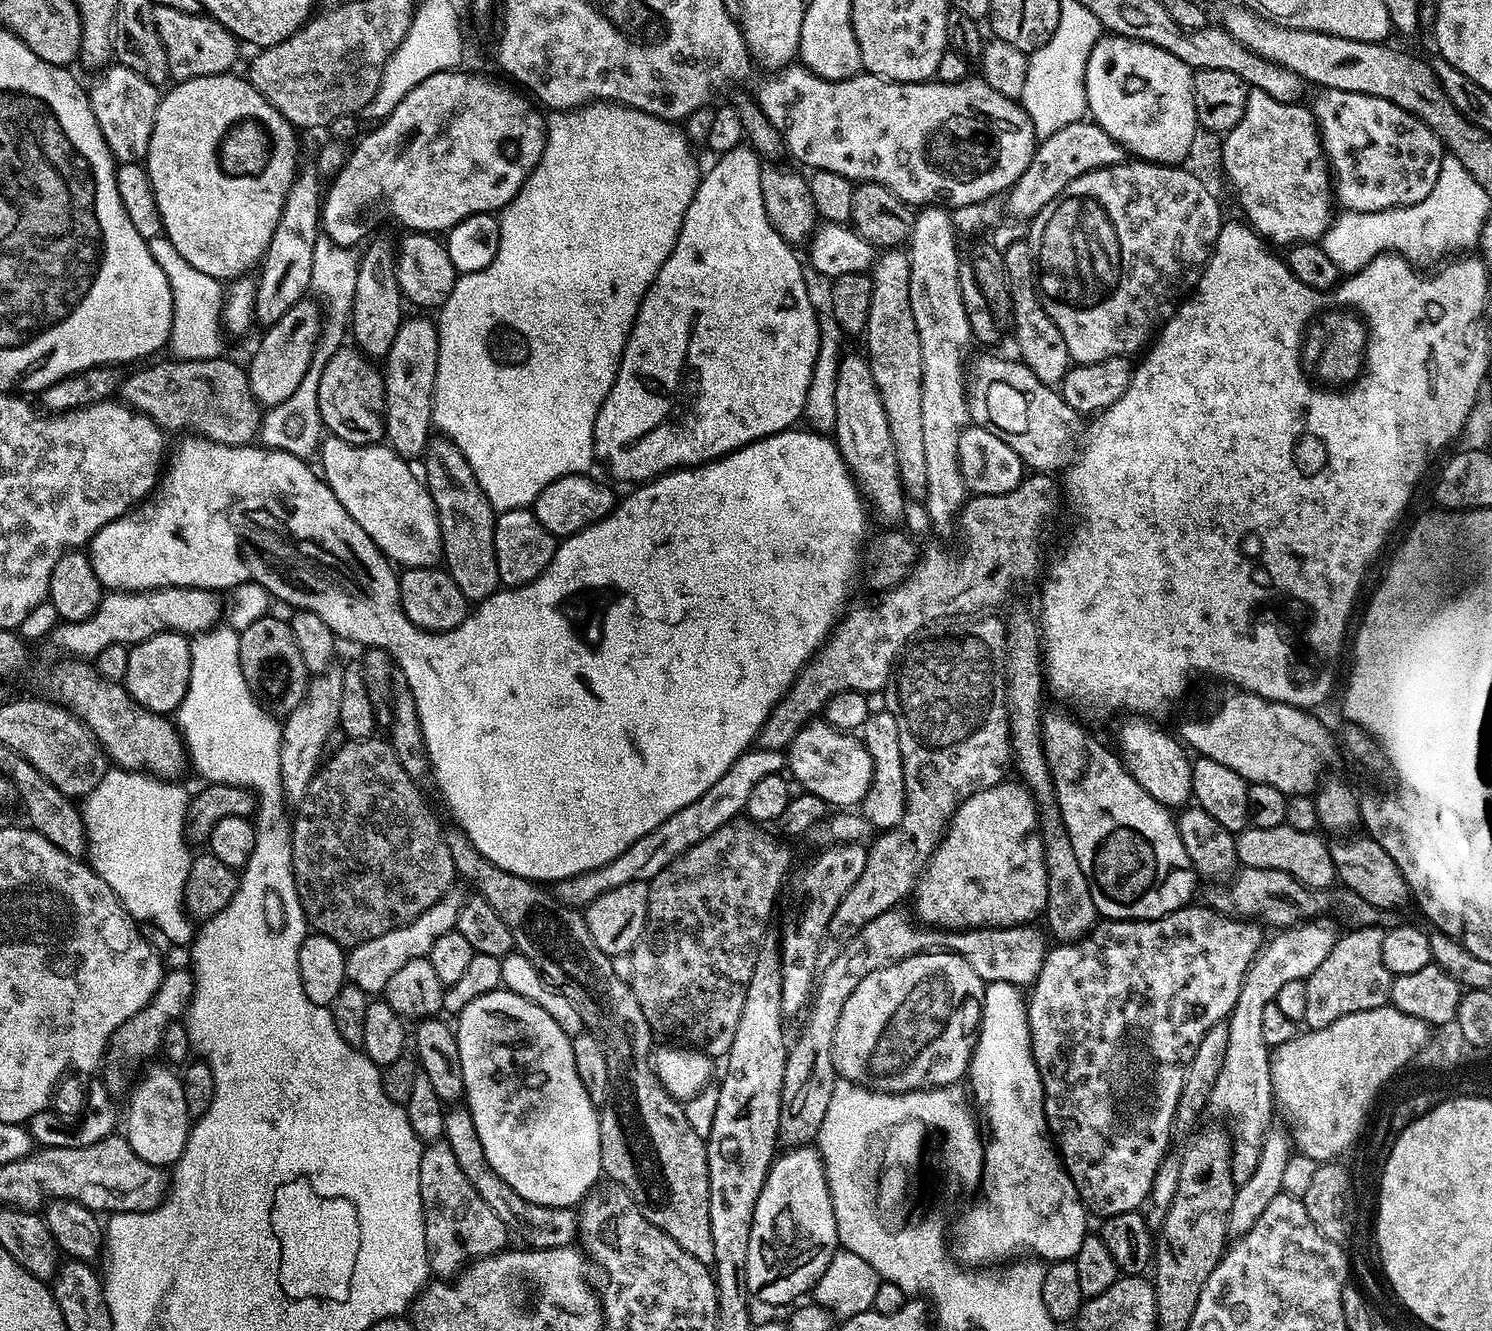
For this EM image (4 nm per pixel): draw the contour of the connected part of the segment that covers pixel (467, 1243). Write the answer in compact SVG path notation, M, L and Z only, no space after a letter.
M442 1138L423 1145L418 1166L418 1190L422 1194L426 1250L431 1275L436 1278L455 1278L474 1260L494 1256L509 1247L510 1230L486 1206L482 1194L470 1186L470 1178L462 1174L454 1150Z

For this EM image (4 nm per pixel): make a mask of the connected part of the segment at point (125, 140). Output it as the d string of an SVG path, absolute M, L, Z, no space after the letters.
M119 62L105 67L97 76L100 77L90 87L88 100L102 130L102 138L106 138L106 146L110 146L113 157L120 164L147 161L150 134L154 130L154 114L160 105L161 89L142 78L142 74L134 74L134 70Z

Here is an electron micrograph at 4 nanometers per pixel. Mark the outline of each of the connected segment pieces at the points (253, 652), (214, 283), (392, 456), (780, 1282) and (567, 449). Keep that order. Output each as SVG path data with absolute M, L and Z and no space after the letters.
M269 614L258 618L258 622L250 622L250 626L239 629L238 658L246 686L250 686L256 699L273 716L283 718L290 715L294 706L298 706L298 702L302 702L302 698L308 693L310 673L306 670L306 662L302 662L298 642L294 642L292 625L287 619L279 620L275 614Z
M161 234L148 241L148 249L162 266L162 274L166 274L166 282L170 282L172 295L172 329L167 347L172 348L171 355L177 360L215 360L221 355L220 347L226 341L222 331L222 313L224 310L225 285L221 281L210 278L210 274L202 274L202 270L194 270L178 250L169 242L168 237Z
M331 434L325 435L318 444L319 471L324 481L334 490L338 502L346 506L346 514L370 534L374 546L384 553L393 565L406 568L435 568L443 557L442 534L439 532L439 518L431 494L425 488L425 481L412 473L413 465L400 457L387 443L351 444Z
M812 1146L781 1151L768 1167L762 1194L754 1206L744 1275L749 1297L757 1296L764 1304L799 1301L803 1292L811 1293L816 1287L837 1249L834 1206L822 1157Z
M606 100L583 104L581 108L556 110L547 117L548 145L544 148L538 166L534 166L518 194L499 213L500 241L494 262L477 272L457 275L450 298L438 309L438 370L436 389L432 399L432 422L437 433L452 440L465 455L474 477L497 513L535 505L538 494L558 478L578 476L594 464L594 422L614 378L628 341L634 318L640 309L646 290L654 282L658 270L670 258L674 242L682 230L686 210L700 184L702 168L692 157L693 145L673 121L646 114L637 108L628 108Z

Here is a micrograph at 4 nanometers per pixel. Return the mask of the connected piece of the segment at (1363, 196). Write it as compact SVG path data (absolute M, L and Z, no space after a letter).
M1321 88L1315 94L1317 96L1310 102L1310 109L1316 117L1316 130L1320 133L1324 157L1328 159L1334 200L1341 209L1377 212L1382 208L1413 204L1426 198L1438 180L1438 170L1444 161L1446 149L1425 120L1419 120L1394 102L1386 102L1386 98L1370 94L1337 88Z

